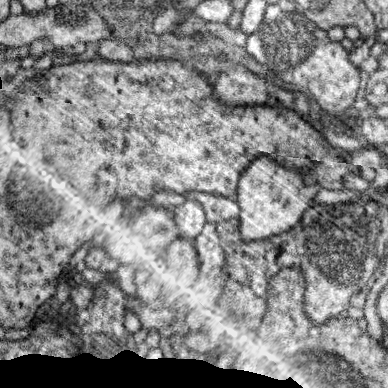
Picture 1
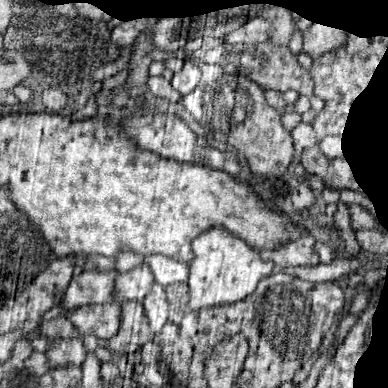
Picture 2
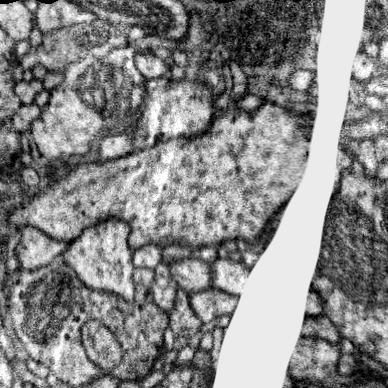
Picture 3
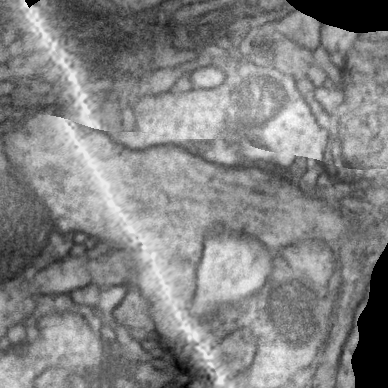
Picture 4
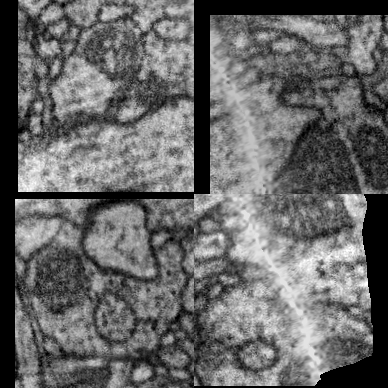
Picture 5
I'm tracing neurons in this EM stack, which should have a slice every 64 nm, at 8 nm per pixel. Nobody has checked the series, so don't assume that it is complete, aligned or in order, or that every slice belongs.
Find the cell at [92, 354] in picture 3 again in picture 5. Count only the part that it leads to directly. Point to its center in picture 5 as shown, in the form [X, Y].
[115, 319]

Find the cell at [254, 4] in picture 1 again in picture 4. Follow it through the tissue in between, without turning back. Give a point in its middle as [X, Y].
[203, 78]

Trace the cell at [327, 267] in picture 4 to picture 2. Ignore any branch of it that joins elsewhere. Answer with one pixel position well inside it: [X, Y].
[300, 253]

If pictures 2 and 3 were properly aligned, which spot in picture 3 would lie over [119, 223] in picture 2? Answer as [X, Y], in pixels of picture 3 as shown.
[195, 206]

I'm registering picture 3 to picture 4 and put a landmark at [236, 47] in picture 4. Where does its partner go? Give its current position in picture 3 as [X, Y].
[124, 37]

